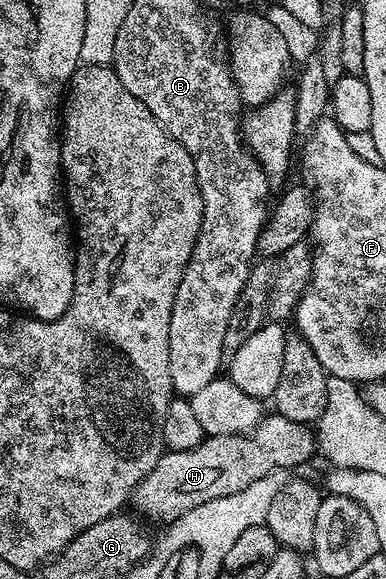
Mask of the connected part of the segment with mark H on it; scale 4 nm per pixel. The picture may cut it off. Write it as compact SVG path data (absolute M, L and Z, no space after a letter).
M276 414L266 415L253 427L251 434L206 436L195 450L166 451L159 462L155 462L147 478L139 482L131 504L138 508L138 513L146 512L154 516L161 526L168 526L173 520L190 515L195 506L211 502L211 498L247 490L247 486L251 486L251 482L259 482L263 474L290 470L307 463L317 451L317 437L310 425L291 422L291 418Z

